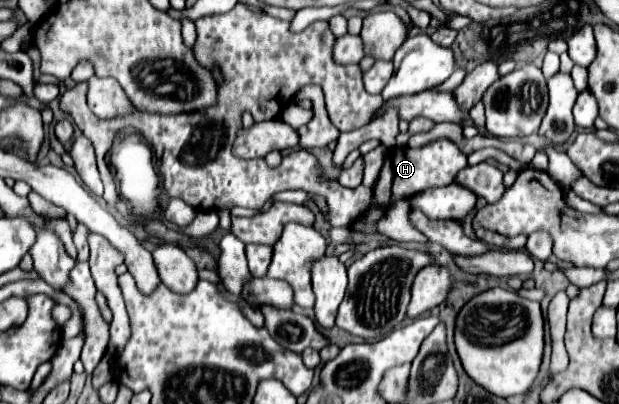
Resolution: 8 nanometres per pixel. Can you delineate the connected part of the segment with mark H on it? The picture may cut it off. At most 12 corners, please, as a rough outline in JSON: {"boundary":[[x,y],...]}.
{"boundary":[[446,137],[390,147],[368,211],[446,187],[466,155]]}

